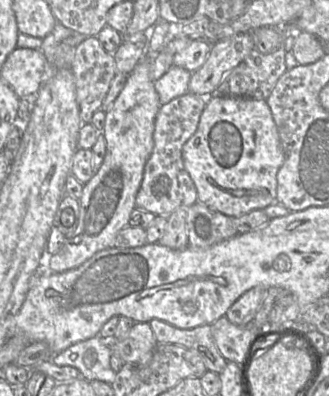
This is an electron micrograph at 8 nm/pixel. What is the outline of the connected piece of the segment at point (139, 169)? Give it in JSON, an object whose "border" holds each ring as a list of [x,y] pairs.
{"border":[[[144,57],[128,75],[125,87],[120,92],[110,110],[106,112],[105,126],[102,134],[106,141],[106,155],[103,163],[90,179],[84,184],[79,198],[79,223],[72,234],[67,234],[65,243],[56,254],[49,259],[49,270],[63,273],[75,269],[90,259],[95,253],[114,247],[118,232],[129,225],[132,211],[136,208],[136,196],[141,186],[145,164],[153,147],[153,132],[156,115],[161,107],[155,84],[150,78],[151,58]]]}

